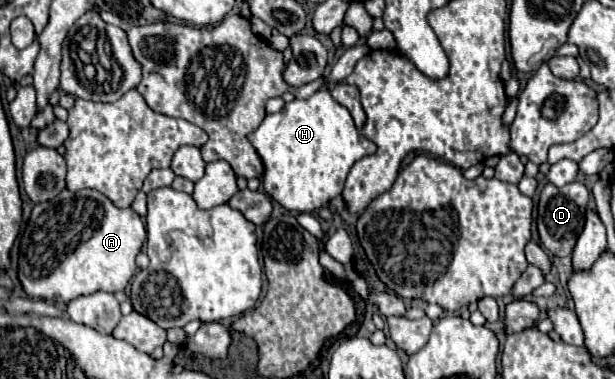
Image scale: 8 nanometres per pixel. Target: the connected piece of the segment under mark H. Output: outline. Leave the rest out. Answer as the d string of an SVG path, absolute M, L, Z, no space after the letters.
M317 91L309 99L285 103L279 113L263 119L259 129L249 135L249 141L265 165L265 191L285 209L297 213L311 213L341 195L353 163L377 151L375 143L357 131L349 111L329 91Z

